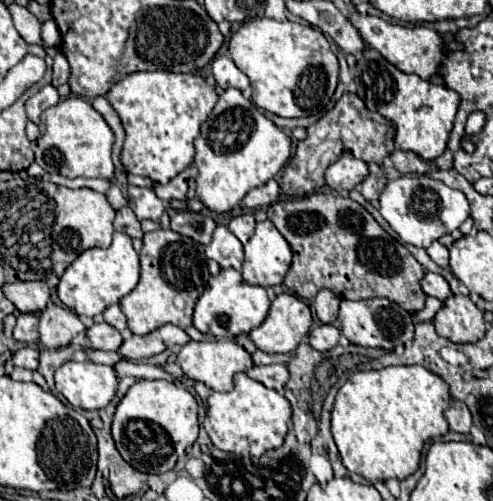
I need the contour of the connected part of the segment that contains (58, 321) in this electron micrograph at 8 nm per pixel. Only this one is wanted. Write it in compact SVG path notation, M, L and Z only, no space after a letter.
M49 303L39 319L39 341L47 349L57 349L69 345L79 333L85 331L85 325L79 321L77 313Z

